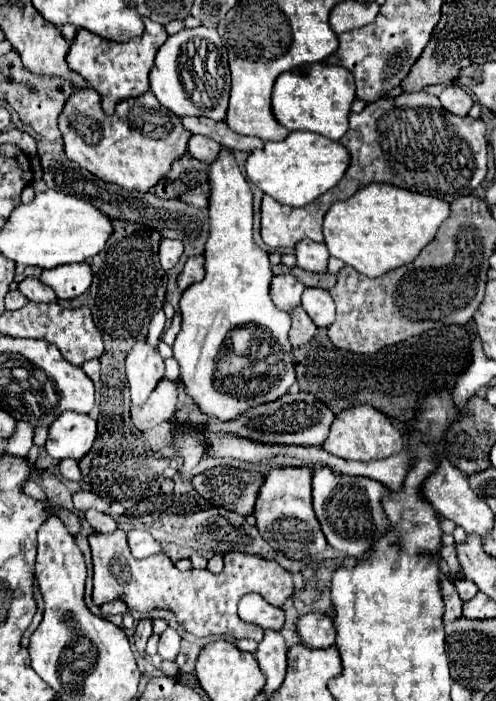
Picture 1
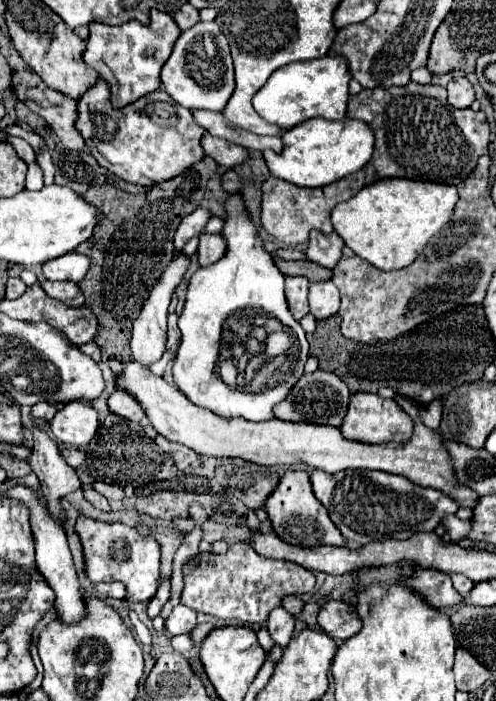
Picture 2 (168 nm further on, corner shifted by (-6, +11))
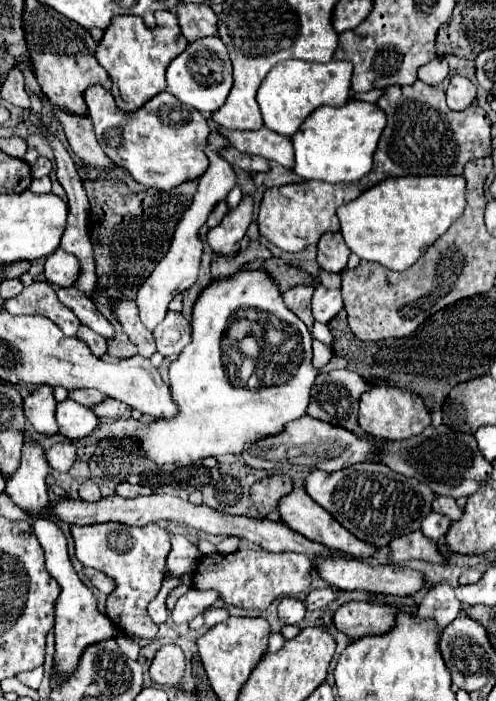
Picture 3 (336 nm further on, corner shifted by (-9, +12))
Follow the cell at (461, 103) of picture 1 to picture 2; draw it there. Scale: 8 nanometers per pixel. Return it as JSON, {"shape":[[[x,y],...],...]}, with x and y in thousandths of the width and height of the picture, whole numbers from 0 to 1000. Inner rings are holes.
{"shape":[[[913,110],[901,121],[901,130],[905,130],[905,150],[921,155],[942,155],[958,144],[954,121],[938,110]]]}

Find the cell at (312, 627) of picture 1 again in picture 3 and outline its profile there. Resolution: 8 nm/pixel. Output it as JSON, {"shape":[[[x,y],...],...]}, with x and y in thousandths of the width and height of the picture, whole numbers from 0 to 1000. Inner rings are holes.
{"shape":[[[698,859],[673,873],[673,893],[702,910],[774,904],[794,887],[794,867],[754,859]]]}

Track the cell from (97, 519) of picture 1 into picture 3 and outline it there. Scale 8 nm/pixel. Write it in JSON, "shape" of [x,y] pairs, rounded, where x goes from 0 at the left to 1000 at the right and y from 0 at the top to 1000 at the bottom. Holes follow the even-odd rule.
{"shape":[[[173,685],[165,693],[161,693],[161,710],[165,713],[173,713],[173,716],[198,716],[202,710],[206,710],[206,705],[202,705],[202,696],[185,688],[185,685]]]}

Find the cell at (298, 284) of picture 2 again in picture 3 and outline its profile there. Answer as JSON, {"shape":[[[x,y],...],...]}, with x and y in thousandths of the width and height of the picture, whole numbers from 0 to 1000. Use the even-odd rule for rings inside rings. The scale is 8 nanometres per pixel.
{"shape":[[[605,405],[605,408],[593,408],[593,411],[585,411],[581,417],[569,419],[577,437],[581,437],[621,468],[629,468],[629,462],[633,462],[633,451],[629,451],[629,445],[625,445],[629,417],[633,417],[629,408]]]}

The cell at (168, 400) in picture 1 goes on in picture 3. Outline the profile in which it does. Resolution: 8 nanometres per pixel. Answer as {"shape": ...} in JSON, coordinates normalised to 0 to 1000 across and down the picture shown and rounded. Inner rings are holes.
{"shape":[[[214,568],[206,571],[202,576],[185,579],[185,588],[194,593],[214,593],[214,596],[230,596],[230,593],[242,593],[254,588],[254,576],[242,573],[242,571],[230,571],[230,568]]]}

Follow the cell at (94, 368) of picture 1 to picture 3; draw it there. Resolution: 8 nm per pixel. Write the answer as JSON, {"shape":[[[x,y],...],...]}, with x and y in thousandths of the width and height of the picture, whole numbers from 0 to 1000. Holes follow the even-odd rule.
{"shape":[[[165,465],[161,474],[157,474],[157,482],[169,485],[177,491],[177,496],[198,508],[206,511],[214,505],[214,482],[206,482],[202,476],[194,476],[190,471],[181,471],[177,465]]]}

